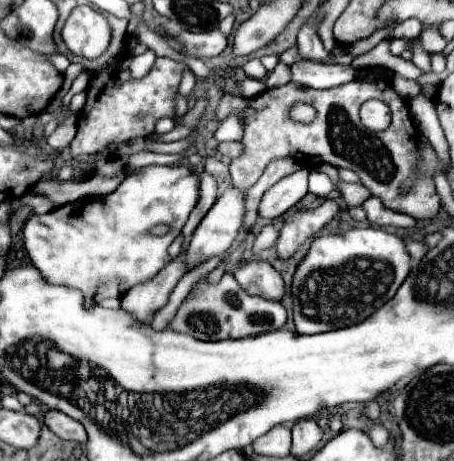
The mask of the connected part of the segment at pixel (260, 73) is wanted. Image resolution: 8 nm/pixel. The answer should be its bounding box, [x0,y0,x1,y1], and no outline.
[242,59,266,79]

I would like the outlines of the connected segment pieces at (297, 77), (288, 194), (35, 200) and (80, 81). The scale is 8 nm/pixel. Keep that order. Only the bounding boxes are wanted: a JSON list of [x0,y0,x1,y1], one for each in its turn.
[[290,61,356,89],[258,169,308,219],[19,193,56,213],[64,71,89,105]]

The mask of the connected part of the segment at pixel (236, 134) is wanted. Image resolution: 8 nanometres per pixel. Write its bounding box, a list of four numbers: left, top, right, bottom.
[214,115,242,143]

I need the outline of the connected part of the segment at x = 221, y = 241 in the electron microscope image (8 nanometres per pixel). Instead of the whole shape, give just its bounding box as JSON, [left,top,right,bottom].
[186,187,244,269]

